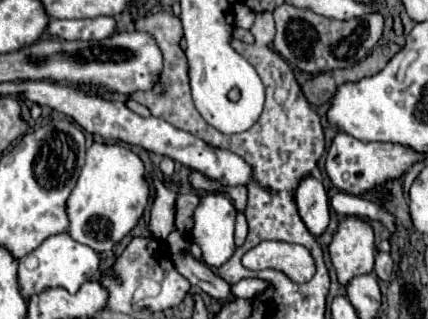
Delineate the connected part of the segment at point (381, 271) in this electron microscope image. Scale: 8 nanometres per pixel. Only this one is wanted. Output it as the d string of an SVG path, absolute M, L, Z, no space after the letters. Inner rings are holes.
M378 253L376 255L376 265L374 265L374 275L382 281L388 281L392 273L392 257L390 253Z

